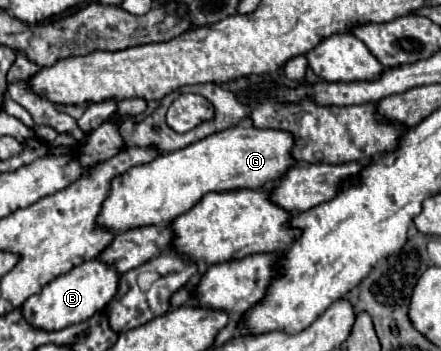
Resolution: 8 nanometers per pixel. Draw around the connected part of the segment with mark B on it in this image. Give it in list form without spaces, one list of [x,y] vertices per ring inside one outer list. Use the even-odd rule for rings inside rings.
[[[86,261],[72,271],[50,281],[40,293],[28,297],[22,303],[22,317],[36,329],[54,331],[64,329],[68,325],[76,325],[80,321],[90,319],[94,313],[102,311],[106,301],[114,297],[114,289],[118,289],[118,273],[110,269],[110,265],[102,265],[100,261]]]

